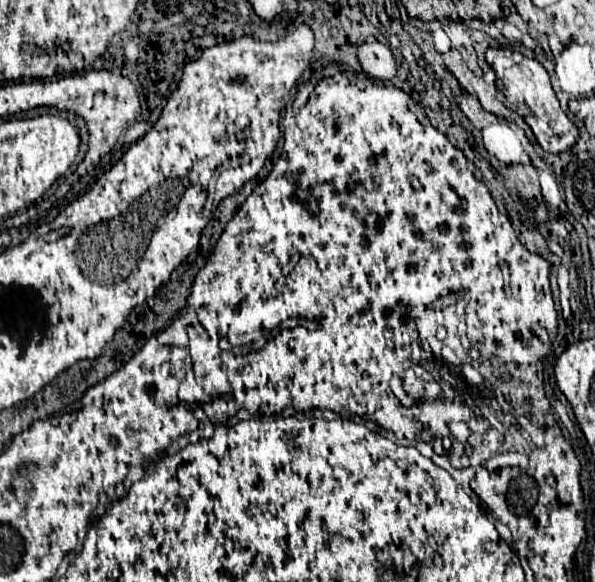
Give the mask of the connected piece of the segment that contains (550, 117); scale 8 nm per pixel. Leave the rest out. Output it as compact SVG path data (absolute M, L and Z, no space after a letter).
M489 48L485 58L491 64L491 68L503 68L501 82L505 86L505 96L517 106L517 112L531 126L541 148L549 154L559 154L563 150L569 150L577 142L579 130L567 118L567 114L561 110L559 100L551 88L547 70L537 60L527 58L521 52L511 52L511 50L503 50L503 48Z

